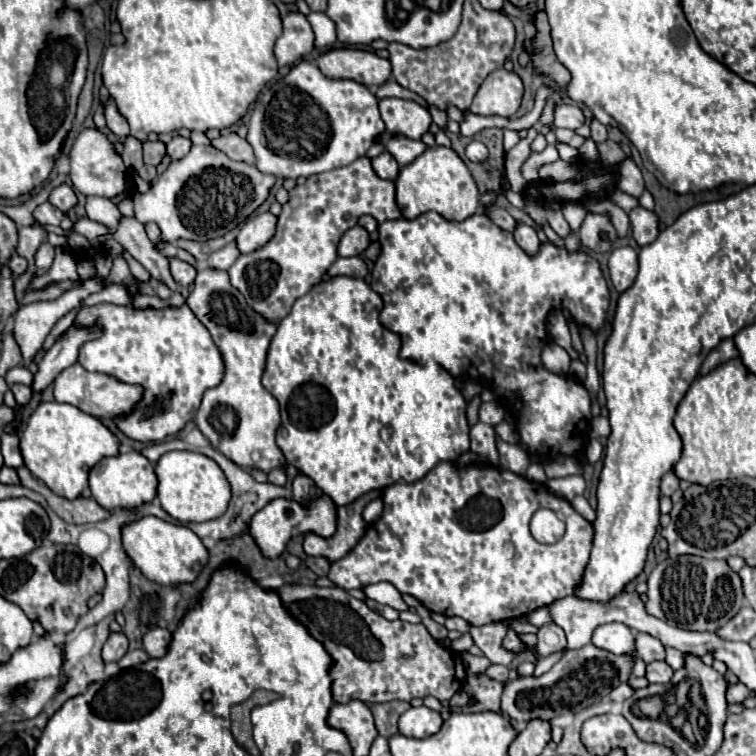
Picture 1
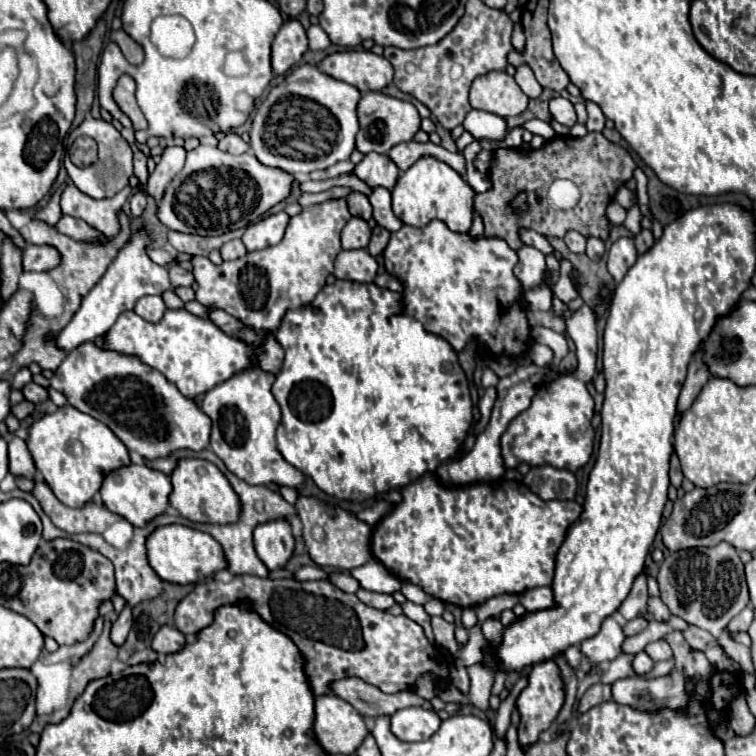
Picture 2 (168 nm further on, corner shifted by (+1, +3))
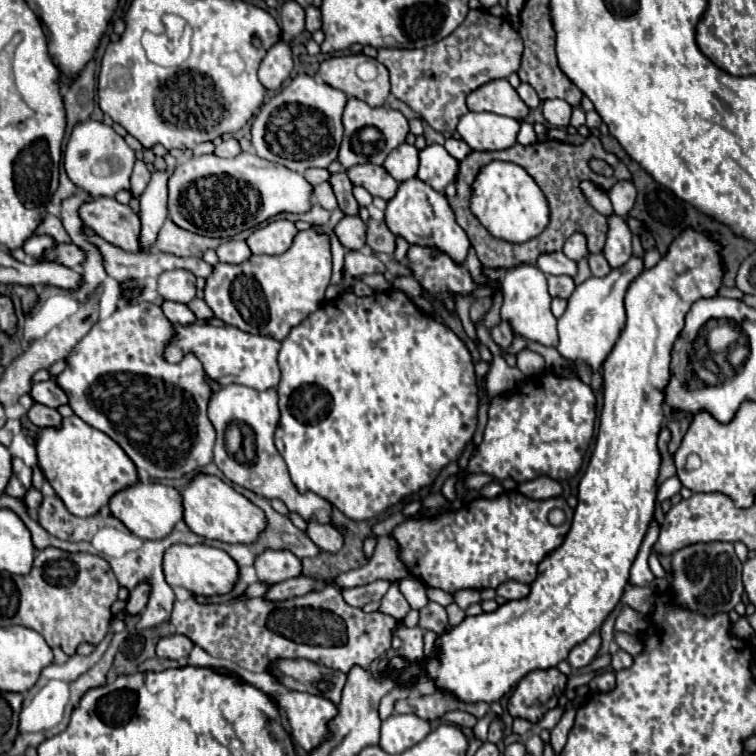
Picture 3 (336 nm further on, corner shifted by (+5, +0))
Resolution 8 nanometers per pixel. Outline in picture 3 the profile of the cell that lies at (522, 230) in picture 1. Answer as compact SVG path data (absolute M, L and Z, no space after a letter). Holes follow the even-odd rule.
M513 267L501 279L503 307L501 319L505 319L513 333L521 335L527 341L537 341L545 347L557 345L557 319L551 313L551 295L547 291L547 279L537 267Z

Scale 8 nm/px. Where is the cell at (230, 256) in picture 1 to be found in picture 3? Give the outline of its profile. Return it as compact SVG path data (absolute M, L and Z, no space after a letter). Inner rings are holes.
M245 231L237 234L235 239L229 239L217 247L217 255L221 263L243 263L251 257L251 249L247 247Z

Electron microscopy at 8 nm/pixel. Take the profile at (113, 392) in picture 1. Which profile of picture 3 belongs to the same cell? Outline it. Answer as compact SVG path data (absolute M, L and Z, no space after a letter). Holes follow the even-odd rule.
M143 299L121 303L111 317L97 321L77 347L73 347L65 371L57 377L57 383L69 395L69 405L75 415L107 433L139 469L149 473L151 479L181 479L213 461L215 427L207 417L207 405L213 391L201 361L193 353L187 353L183 361L175 365L163 357L163 349L175 335L173 323L159 305Z

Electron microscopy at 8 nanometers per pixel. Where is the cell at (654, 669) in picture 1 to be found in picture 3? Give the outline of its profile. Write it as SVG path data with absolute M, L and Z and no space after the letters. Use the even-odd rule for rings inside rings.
M617 649L617 651L611 653L611 667L613 667L613 671L621 671L621 669L631 667L631 665L633 665L633 657L627 651Z

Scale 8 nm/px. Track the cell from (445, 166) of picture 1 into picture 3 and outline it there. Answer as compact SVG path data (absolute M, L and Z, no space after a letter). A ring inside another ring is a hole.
M417 177L401 183L397 195L391 201L387 201L385 223L393 235L401 235L409 245L431 247L435 251L447 253L459 265L465 263L471 243L465 231L457 227L457 221L453 219L453 211L449 211L447 197L441 191L433 191L427 183L421 183Z

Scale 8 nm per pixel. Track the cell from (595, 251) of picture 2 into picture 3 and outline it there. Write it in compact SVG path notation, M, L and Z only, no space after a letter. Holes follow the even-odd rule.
M603 253L589 255L589 267L591 267L591 273L593 273L595 277L605 277L605 275L611 271L611 267L609 267L607 259L603 257Z

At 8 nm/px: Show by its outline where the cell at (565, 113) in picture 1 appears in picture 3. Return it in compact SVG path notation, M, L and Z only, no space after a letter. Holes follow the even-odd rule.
M547 99L543 101L543 115L553 127L567 127L571 119L573 107L563 99Z

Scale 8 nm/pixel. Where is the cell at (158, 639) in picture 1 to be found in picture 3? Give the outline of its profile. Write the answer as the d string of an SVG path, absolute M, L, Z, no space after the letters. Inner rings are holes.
M169 635L169 637L163 637L159 643L157 643L157 657L165 657L165 659L183 659L183 657L189 657L193 649L193 641L183 637L183 635Z

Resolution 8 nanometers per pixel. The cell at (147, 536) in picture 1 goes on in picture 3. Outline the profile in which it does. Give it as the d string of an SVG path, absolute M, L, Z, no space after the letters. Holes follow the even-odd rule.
M173 545L163 559L165 579L171 587L185 587L187 591L203 597L225 595L233 591L239 581L239 565L221 549L209 545Z

